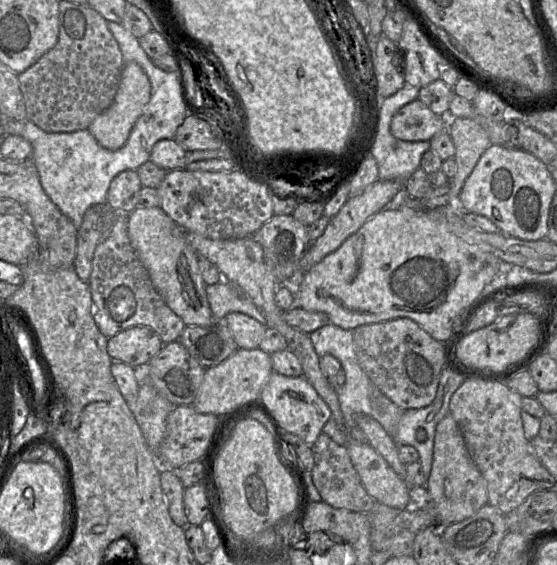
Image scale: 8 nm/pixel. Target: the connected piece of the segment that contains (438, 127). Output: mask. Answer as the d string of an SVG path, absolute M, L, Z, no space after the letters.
M417 98L393 115L390 132L403 141L430 141L435 134L447 130L447 121Z

